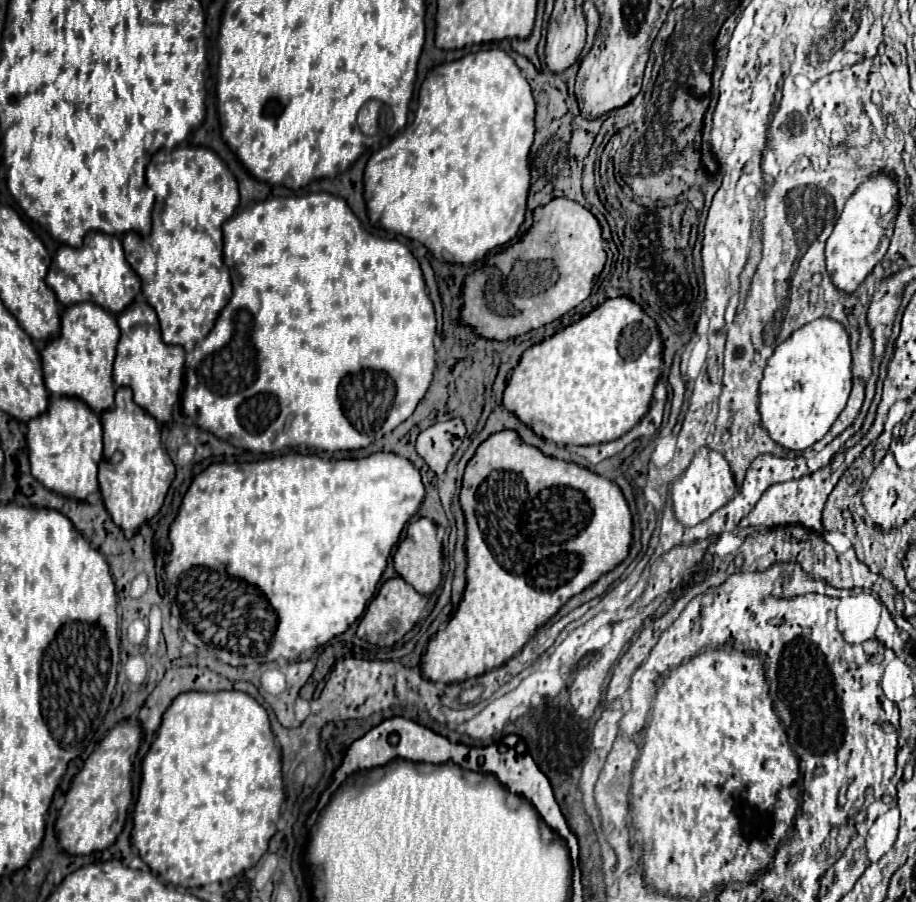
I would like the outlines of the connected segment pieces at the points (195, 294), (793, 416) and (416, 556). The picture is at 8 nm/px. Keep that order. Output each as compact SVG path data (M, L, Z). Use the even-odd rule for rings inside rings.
M178 146L170 152L160 148L146 166L146 182L155 194L152 232L148 236L128 232L122 238L124 252L128 264L140 276L144 298L158 314L162 340L166 344L180 344L186 352L192 352L194 344L208 336L216 314L220 314L224 302L228 302L228 294L232 294L230 272L222 260L222 224L238 206L238 182L220 156L202 146Z
M818 318L810 324L804 324L788 340L778 344L774 354L768 358L758 388L760 424L762 428L766 428L766 432L778 446L796 452L806 450L814 446L814 442L822 440L824 434L830 430L832 422L846 406L850 388L852 388L852 356L850 356L848 334L844 326L840 326L840 322L830 318Z
M418 518L408 524L406 536L394 552L394 568L416 592L424 596L438 588L442 578L442 544L436 538L436 526L430 518Z

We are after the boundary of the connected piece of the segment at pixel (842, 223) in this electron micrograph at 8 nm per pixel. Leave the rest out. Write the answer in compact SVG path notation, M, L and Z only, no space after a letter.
M876 174L868 178L864 184L858 186L858 190L848 198L830 238L826 240L826 270L832 278L832 284L852 294L864 278L872 272L872 268L884 258L890 236L894 232L894 220L898 214L898 202L896 202L898 186L890 176Z

